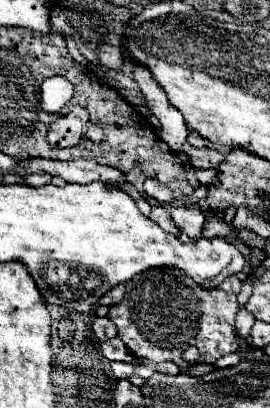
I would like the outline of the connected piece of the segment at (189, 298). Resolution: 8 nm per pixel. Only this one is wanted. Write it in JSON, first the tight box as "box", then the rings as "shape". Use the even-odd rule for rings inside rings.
{"box":[108,268,240,368],"shape":[[[154,268],[136,274],[126,284],[126,294],[120,304],[110,306],[108,318],[118,326],[120,340],[132,350],[136,358],[150,362],[174,362],[186,368],[182,352],[190,346],[200,350],[200,362],[214,364],[220,356],[238,352],[238,336],[234,318],[238,312],[236,296],[240,280],[232,276],[232,286],[218,286],[206,290],[178,268]]]}

